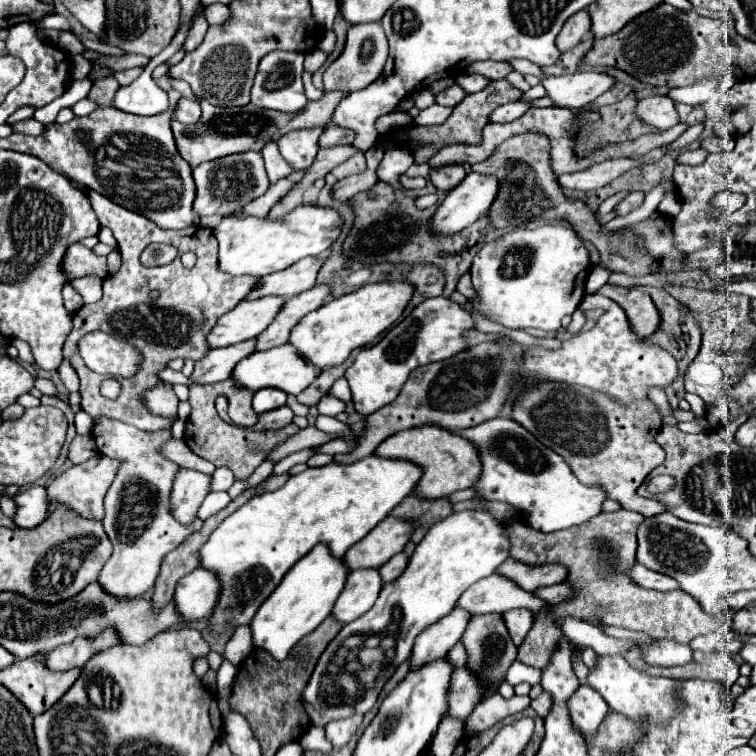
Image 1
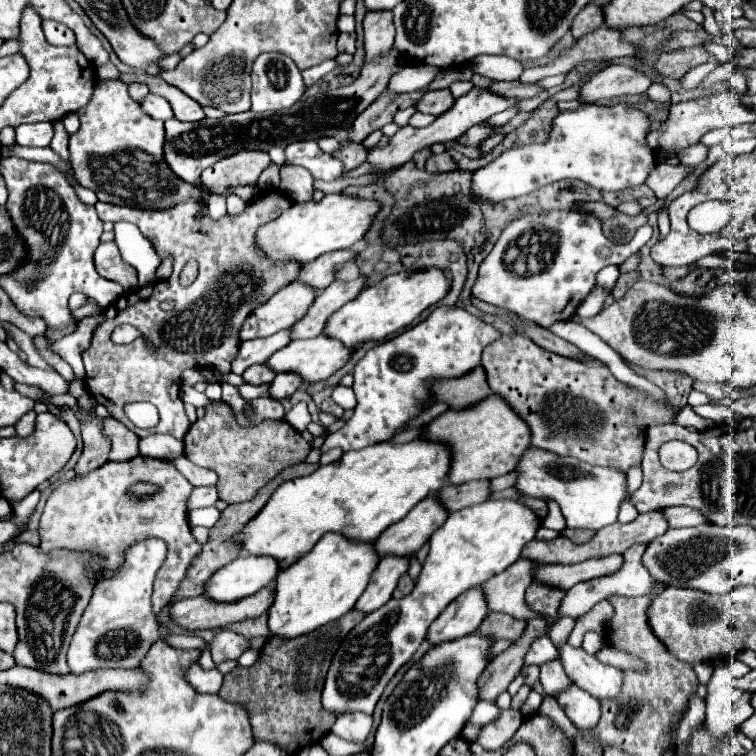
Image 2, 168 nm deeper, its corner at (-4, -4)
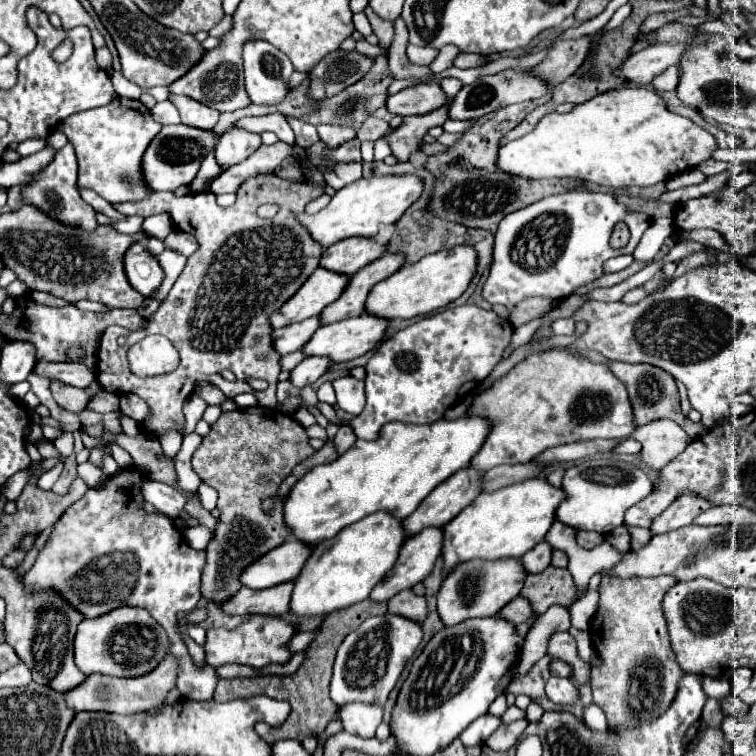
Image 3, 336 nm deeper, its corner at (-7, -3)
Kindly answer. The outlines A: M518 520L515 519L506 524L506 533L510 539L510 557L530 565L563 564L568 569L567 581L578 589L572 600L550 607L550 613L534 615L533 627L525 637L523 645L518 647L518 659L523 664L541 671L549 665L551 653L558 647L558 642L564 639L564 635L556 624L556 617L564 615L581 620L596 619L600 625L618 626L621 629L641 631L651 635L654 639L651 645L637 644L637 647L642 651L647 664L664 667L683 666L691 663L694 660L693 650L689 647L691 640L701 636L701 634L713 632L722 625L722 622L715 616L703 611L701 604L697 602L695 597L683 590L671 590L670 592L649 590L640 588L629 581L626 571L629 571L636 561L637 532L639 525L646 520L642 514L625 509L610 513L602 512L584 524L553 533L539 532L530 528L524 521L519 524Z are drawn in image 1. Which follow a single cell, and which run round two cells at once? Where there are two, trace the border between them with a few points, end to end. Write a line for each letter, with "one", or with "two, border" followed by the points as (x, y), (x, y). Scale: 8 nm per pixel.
A: two, border (654, 639), (667, 638), (688, 645)

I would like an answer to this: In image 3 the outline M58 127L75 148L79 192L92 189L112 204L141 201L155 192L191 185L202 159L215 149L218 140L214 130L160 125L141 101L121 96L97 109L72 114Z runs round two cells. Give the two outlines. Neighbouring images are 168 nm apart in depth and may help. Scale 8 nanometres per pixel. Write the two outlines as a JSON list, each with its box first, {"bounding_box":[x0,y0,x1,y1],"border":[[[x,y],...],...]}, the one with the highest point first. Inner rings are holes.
[{"bounding_box":[58,96,163,204],"border":[[[117,96],[102,107],[68,116],[58,127],[75,148],[79,192],[92,189],[112,204],[141,201],[151,194],[142,183],[141,155],[163,125],[152,118],[151,110],[141,101]]]},{"bounding_box":[141,124,218,194],"border":[[[178,124],[164,125],[141,155],[142,183],[151,194],[173,192],[179,187],[191,185],[198,174],[202,159],[215,149],[218,138],[214,130],[204,131],[196,127]]]}]

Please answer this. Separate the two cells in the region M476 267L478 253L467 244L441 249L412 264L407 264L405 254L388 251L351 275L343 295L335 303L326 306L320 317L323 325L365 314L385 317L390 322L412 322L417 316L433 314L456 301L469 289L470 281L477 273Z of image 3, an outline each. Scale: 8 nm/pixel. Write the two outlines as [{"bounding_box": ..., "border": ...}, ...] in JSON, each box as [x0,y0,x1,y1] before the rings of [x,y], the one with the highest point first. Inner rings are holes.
[{"bounding_box":[366,245,478,321],"border":[[[457,245],[441,249],[421,257],[419,261],[405,264],[387,279],[379,281],[371,289],[366,312],[370,315],[385,317],[391,321],[414,321],[417,316],[425,317],[445,309],[469,289],[470,281],[476,275],[478,253],[471,245]]]},{"bounding_box":[320,251,405,325],"border":[[[388,251],[351,275],[343,295],[320,313],[323,325],[367,314],[365,305],[374,285],[396,273],[405,264],[405,254]]]}]

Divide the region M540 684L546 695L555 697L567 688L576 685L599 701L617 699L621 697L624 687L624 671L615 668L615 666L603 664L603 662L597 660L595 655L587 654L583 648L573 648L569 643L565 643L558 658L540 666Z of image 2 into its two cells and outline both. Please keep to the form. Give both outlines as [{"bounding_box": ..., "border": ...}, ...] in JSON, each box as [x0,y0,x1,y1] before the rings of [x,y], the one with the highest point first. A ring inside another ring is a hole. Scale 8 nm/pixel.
[{"bounding_box":[559,643,624,700],"border":[[[565,643],[559,652],[559,656],[563,661],[563,668],[573,684],[581,688],[584,692],[597,698],[597,700],[617,699],[621,697],[624,687],[624,671],[615,666],[603,664],[597,660],[595,655],[590,655],[583,648],[573,648],[569,643]]]},{"bounding_box":[540,656,574,697],"border":[[[560,656],[540,666],[540,684],[546,695],[555,697],[567,688],[574,686],[563,668]]]}]

